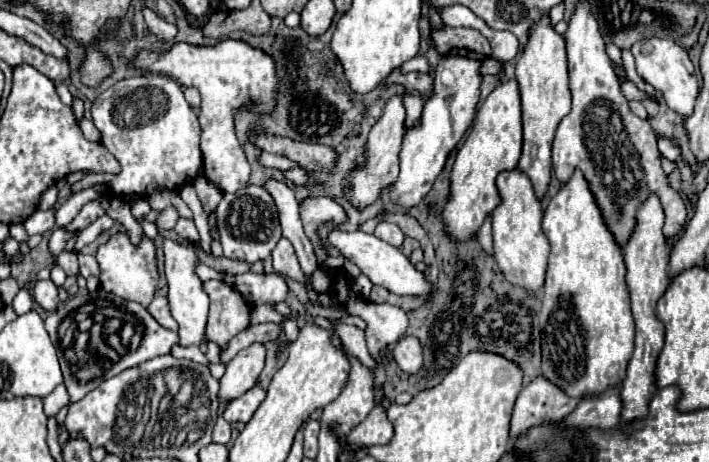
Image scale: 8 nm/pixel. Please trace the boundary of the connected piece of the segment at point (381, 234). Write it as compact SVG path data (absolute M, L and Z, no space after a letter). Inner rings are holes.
M386 221L378 223L374 235L376 235L378 239L388 241L388 243L394 245L394 247L400 247L402 241L404 241L404 233L402 233L402 229L400 229L398 225L394 225L394 223L386 223Z

